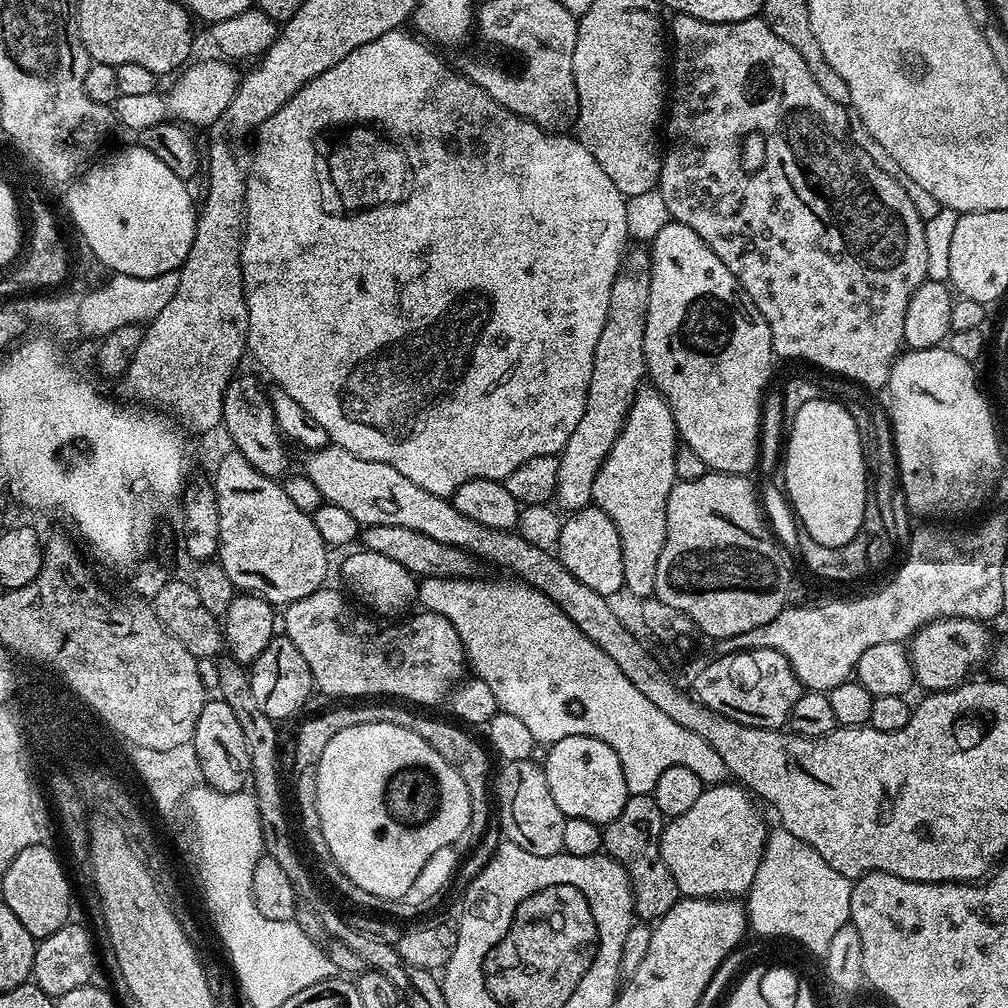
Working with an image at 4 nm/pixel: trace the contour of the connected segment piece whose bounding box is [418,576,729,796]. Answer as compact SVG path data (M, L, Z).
M425 576L419 581L419 603L427 611L442 614L442 618L449 620L454 626L454 630L458 630L458 638L462 638L464 643L464 654L471 671L473 668L476 671L473 673L482 682L486 682L486 686L490 686L490 690L494 690L494 698L499 704L499 711L509 712L514 714L514 718L519 718L529 728L530 734L534 734L537 744L551 746L562 738L574 738L575 736L593 736L606 742L606 746L610 746L618 754L618 758L622 762L624 777L628 783L629 793L634 796L649 795L654 790L654 786L658 786L658 778L662 778L662 774L666 774L666 770L670 770L670 766L686 766L686 770L694 770L694 774L698 774L698 778L702 778L705 786L722 784L729 779L726 762L722 762L722 758L718 758L714 746L710 746L702 738L698 738L698 734L694 734L694 730L686 730L686 726L678 726L678 722L674 722L674 718L662 714L662 710L658 710L658 706L654 706L654 702L650 702L650 698L646 698L646 694L641 694L634 686L634 682L630 682L630 678L626 678L626 674L622 674L622 670L618 670L618 666L614 666L612 659L606 654L602 654L602 650L598 650L598 646L594 646L594 642L590 642L590 638L586 638L586 634L582 634L582 630L578 630L578 626L574 622L570 622L570 618L566 618L563 610L544 592L540 592L537 588L532 588L515 578L504 578L508 580L480 579L430 578Z

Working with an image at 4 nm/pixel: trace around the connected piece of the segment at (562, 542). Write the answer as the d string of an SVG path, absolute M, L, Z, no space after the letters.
M589 506L571 513L560 525L560 537L554 552L560 557L562 566L566 566L566 570L570 570L578 582L590 586L594 594L612 598L616 591L624 588L622 542L618 538L618 526L614 526L610 514L601 508Z

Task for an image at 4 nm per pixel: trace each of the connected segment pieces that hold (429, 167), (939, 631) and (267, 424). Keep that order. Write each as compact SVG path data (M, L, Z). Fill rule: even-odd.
M408 30L387 32L382 34L382 38L374 38L374 42L366 42L366 46L358 46L350 54L346 54L346 58L338 62L338 66L330 66L330 70L306 82L306 86L302 86L298 94L291 96L286 106L282 106L282 110L266 118L266 122L257 131L250 148L252 164L248 168L246 202L244 203L244 239L240 245L244 297L248 307L247 351L268 371L269 378L273 380L271 383L275 387L286 390L286 394L290 394L290 398L294 398L294 402L298 402L298 406L302 406L302 410L306 410L306 414L314 418L314 422L324 427L329 441L335 447L350 450L350 454L358 454L358 458L366 458L370 462L386 462L394 466L398 474L410 478L414 486L422 486L422 490L430 490L430 494L448 498L458 490L458 486L462 486L462 482L470 482L474 478L503 482L529 458L554 456L563 452L570 434L574 434L574 426L582 422L582 414L586 410L590 374L594 370L594 350L598 350L598 338L602 338L602 330L606 326L606 314L610 310L610 286L614 286L614 278L623 265L626 245L630 240L626 226L628 201L618 190L618 186L610 182L610 177L602 171L602 166L594 162L594 154L590 154L590 150L586 150L586 146L582 146L575 135L546 132L534 122L506 110L506 106L494 102L494 98L490 98L486 90L479 88L473 80L469 80L455 67L447 68L431 52L433 49L423 39L409 32ZM352 124L356 124L356 132L360 132L360 136L352 136ZM368 124L384 124L384 128L388 128L388 132L396 136L396 144L404 144L404 152L412 156L412 168L416 168L416 192L412 192L412 200L408 200L408 204L400 204L400 208L380 208L380 212L368 212L368 208L360 208L360 204L364 204L364 184L360 184L360 180L364 180L364 164L356 164L356 172L360 172L360 176L352 176L352 140L360 140L360 152L356 152L356 156L364 160L364 148L376 148L376 132L364 132ZM318 174L324 176L324 186L318 186L318 180L316 180ZM340 176L344 176L344 200L340 200Z
M946 618L935 620L924 628L919 628L910 641L910 655L912 657L912 674L917 685L924 687L925 693L947 692L949 688L957 688L973 675L972 672L980 663L989 659L994 648L994 636L988 633L989 625L983 620L970 618Z
M237 374L226 386L222 428L223 431L228 431L228 436L232 439L231 447L241 452L246 462L250 462L250 466L254 466L262 474L280 478L289 471L288 456L284 453L286 441L280 435L269 393L266 388L264 392L263 386L254 377Z

